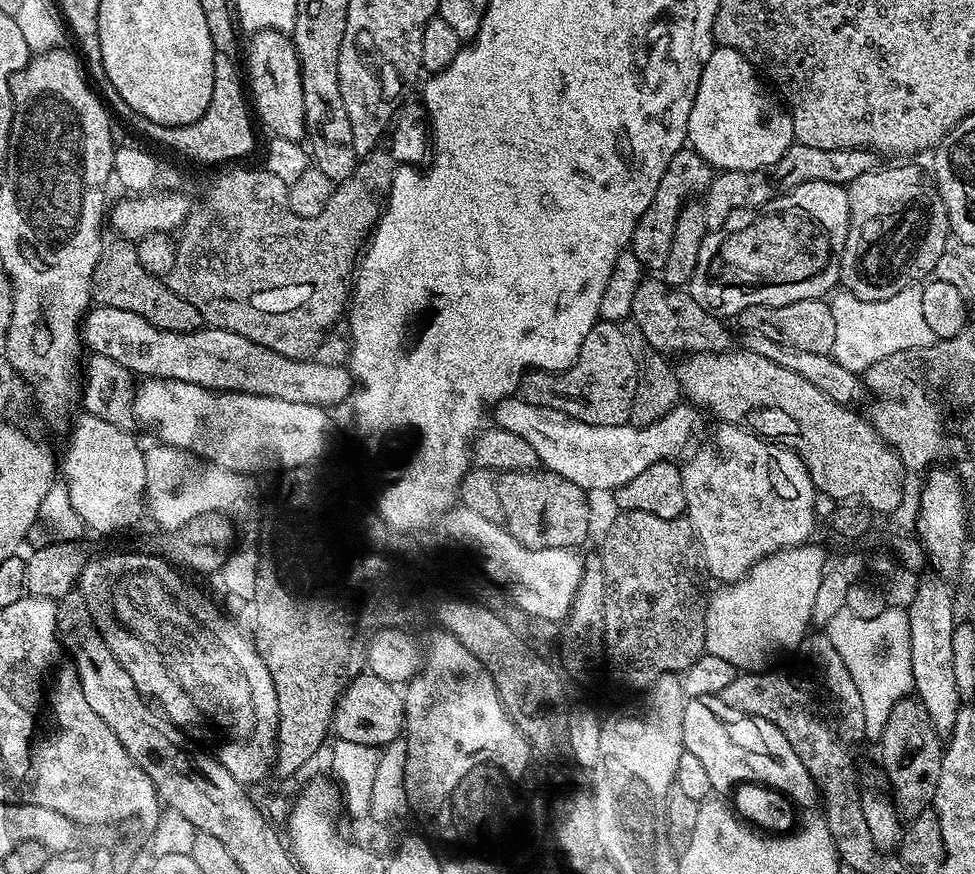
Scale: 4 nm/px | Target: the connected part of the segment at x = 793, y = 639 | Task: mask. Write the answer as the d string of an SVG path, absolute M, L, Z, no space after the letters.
M815 542L784 548L762 558L740 580L711 593L706 614L707 655L722 658L738 670L764 670L775 656L799 649L812 624L814 598L829 563Z

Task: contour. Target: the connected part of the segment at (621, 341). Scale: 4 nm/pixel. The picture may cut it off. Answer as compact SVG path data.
M598 322L590 334L586 334L586 342L582 342L578 358L567 370L559 374L533 371L521 383L519 395L530 403L557 408L582 422L598 426L629 423L634 394L640 381L640 365L637 353L632 353L632 344L622 328L619 323Z

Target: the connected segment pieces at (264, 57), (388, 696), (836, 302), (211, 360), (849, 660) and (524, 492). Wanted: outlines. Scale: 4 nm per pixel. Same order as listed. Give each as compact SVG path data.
M261 30L251 39L246 76L250 81L250 100L254 105L255 115L258 120L260 115L261 122L269 128L272 136L303 141L306 129L302 102L302 78L300 77L300 59L295 46L285 33L271 30Z
M367 670L353 678L340 694L332 715L332 732L346 742L379 749L399 737L404 730L404 697L397 685Z
M920 284L906 286L898 290L894 298L881 300L863 300L850 291L837 291L830 300L834 314L834 350L831 357L847 370L864 374L872 364L888 358L890 354L934 344L937 338L922 314L922 294Z
M93 307L81 321L81 339L89 353L105 355L140 378L178 380L220 392L250 392L282 398L282 402L306 402L332 410L354 392L354 377L340 364L323 364L320 358L286 358L258 342L230 330L205 326L193 332L162 330L130 310Z
M890 606L878 614L878 618L858 618L858 614L845 610L830 618L826 634L830 642L834 642L834 650L838 650L842 662L846 662L846 670L850 670L850 678L854 678L858 686L858 694L862 694L865 733L872 738L879 737L896 703L905 699L914 688L912 634L907 611L903 607Z
M505 472L499 477L496 489L498 498L502 498L503 525L522 546L579 549L592 528L587 502L576 500L582 496L581 488L554 472Z

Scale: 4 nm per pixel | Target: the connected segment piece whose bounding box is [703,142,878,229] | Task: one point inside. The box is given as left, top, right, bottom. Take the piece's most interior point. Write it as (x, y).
(729, 191)

